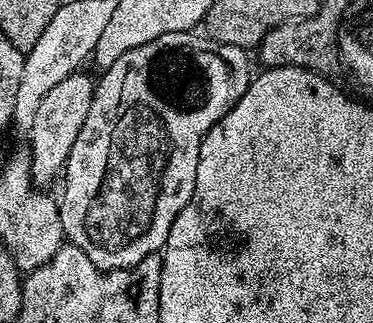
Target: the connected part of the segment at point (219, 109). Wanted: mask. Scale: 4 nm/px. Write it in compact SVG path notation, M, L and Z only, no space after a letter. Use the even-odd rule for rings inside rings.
M175 32L175 34L166 34L162 38L154 38L154 42L146 42L146 46L138 46L134 50L122 54L122 58L118 58L118 62L114 62L114 66L103 71L101 76L104 77L98 80L95 85L90 110L86 114L86 122L82 122L82 130L78 134L78 138L74 138L74 146L68 155L68 163L62 169L64 193L58 196L60 221L64 227L67 243L81 248L86 254L86 258L90 258L90 262L94 262L94 266L105 270L133 268L138 262L142 262L142 258L163 249L166 238L170 234L170 226L174 226L174 218L178 218L178 214L188 205L194 192L198 158L204 135L236 103L236 99L244 93L250 83L248 56L249 53L238 46L219 44L200 34Z

